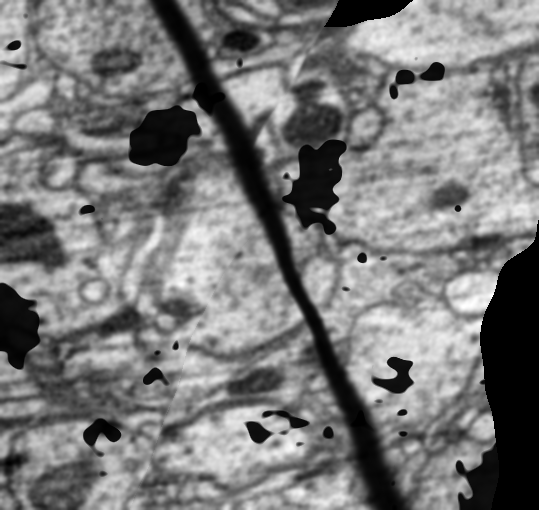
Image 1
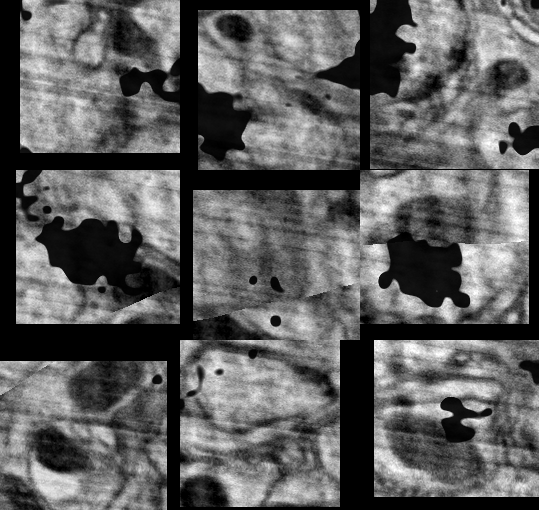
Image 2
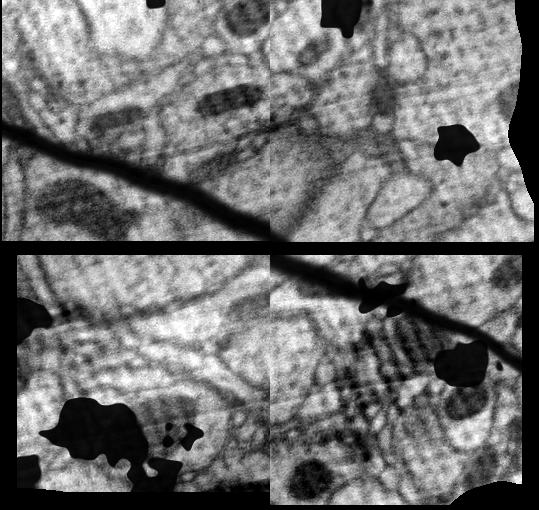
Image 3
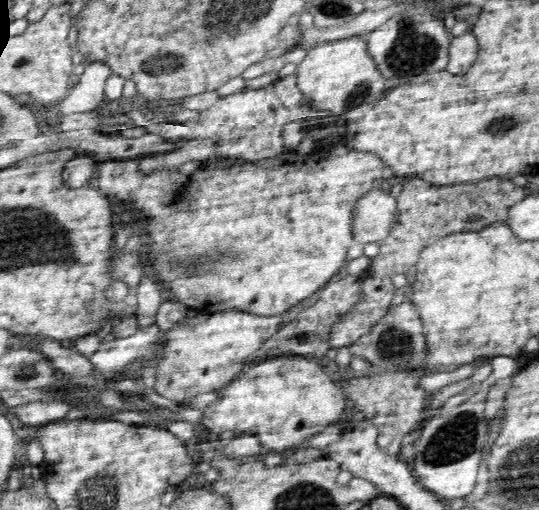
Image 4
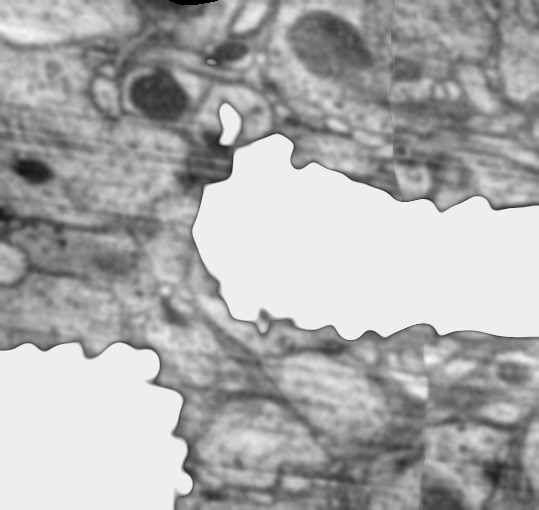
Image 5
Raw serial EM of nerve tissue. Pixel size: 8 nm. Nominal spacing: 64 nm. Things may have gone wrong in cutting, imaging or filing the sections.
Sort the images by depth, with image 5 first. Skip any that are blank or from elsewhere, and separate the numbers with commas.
5, 4, 1, 2, 3

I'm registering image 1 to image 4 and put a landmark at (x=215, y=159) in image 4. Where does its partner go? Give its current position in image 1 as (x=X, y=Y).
(x=216, y=156)

